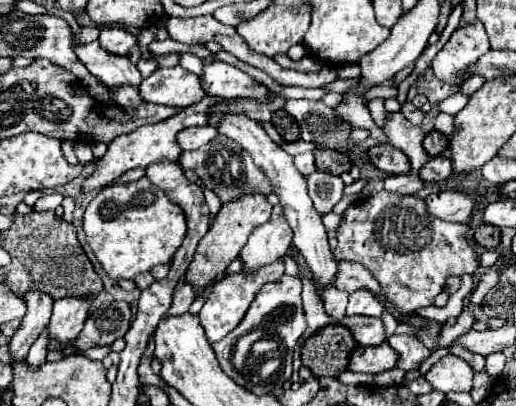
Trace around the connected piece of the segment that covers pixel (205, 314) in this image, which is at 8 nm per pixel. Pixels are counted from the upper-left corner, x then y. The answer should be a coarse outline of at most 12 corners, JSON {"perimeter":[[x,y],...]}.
{"perimeter":[[278,259],[246,277],[222,277],[200,309],[208,341],[242,321],[264,283],[278,281]]}

